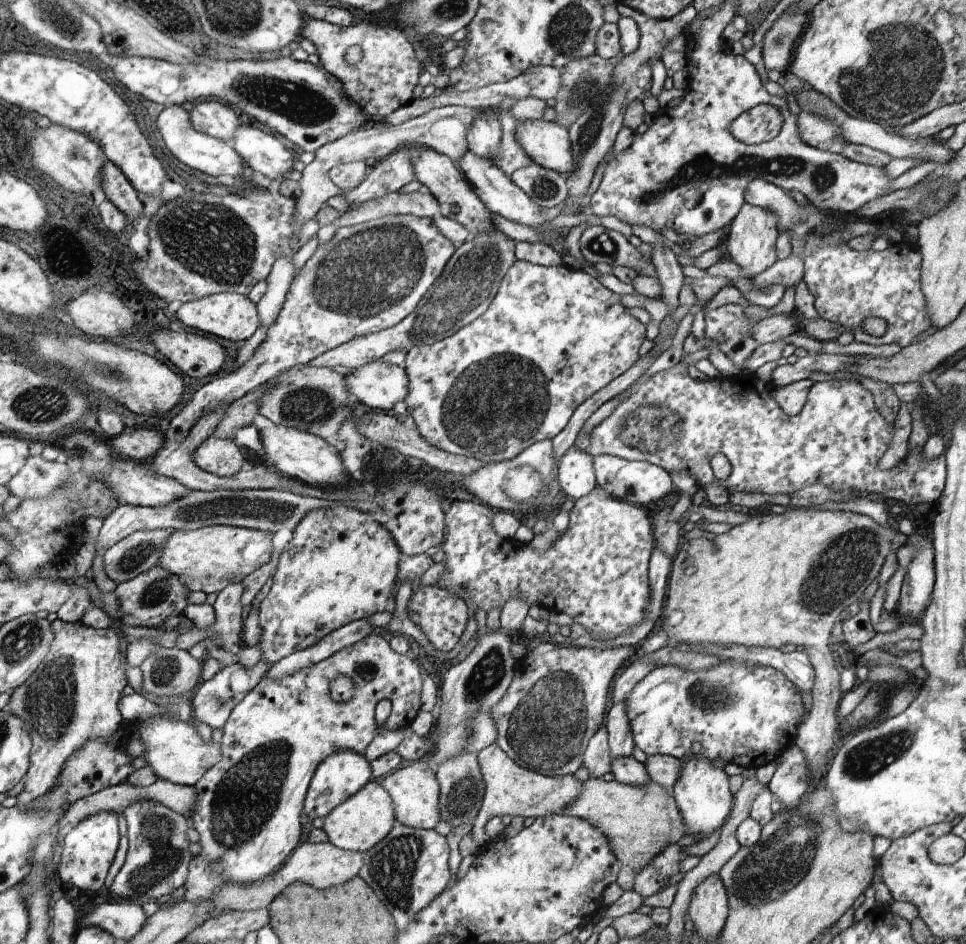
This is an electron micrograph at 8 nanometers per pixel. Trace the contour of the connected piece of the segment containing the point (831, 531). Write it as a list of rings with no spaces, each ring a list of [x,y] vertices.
[[[789,507],[783,514],[768,513],[752,515],[751,519],[742,522],[742,524],[733,526],[728,532],[717,534],[713,540],[706,537],[687,540],[683,544],[680,552],[677,552],[671,561],[671,574],[669,575],[669,583],[667,586],[667,595],[665,596],[665,603],[662,609],[662,616],[660,618],[659,627],[657,630],[662,630],[668,634],[669,646],[676,646],[676,644],[716,644],[716,646],[746,646],[746,648],[782,648],[786,644],[794,644],[794,646],[803,646],[808,651],[808,657],[815,671],[814,685],[812,688],[812,708],[807,713],[806,722],[802,722],[798,727],[798,732],[795,738],[795,746],[800,748],[808,760],[808,772],[810,778],[813,779],[811,789],[814,786],[822,783],[828,764],[830,763],[831,755],[833,755],[836,744],[836,730],[840,724],[840,720],[836,718],[836,711],[839,703],[843,698],[844,693],[840,690],[840,672],[834,666],[835,653],[831,647],[829,639],[832,627],[839,620],[840,613],[854,604],[856,600],[862,598],[862,594],[874,586],[880,574],[880,570],[884,566],[888,554],[890,552],[897,552],[897,550],[907,541],[906,536],[898,534],[895,519],[890,519],[885,526],[878,524],[874,519],[866,514],[854,513],[852,511],[843,510],[815,510],[810,508],[796,508]]]

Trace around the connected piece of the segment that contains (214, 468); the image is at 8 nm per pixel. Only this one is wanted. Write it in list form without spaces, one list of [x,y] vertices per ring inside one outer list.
[[[218,436],[206,438],[194,450],[192,458],[194,458],[194,464],[198,468],[222,478],[234,476],[234,474],[240,472],[244,460],[246,460],[242,450],[234,442]]]

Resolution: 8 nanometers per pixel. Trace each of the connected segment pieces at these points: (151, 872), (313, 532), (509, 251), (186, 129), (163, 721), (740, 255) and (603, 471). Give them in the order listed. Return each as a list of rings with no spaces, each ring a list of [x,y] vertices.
[[[153,800],[131,804],[124,810],[123,816],[128,824],[129,848],[123,866],[108,888],[109,896],[114,900],[132,901],[138,905],[158,902],[162,896],[168,898],[168,894],[180,888],[188,876],[188,862],[192,854],[186,840],[186,818]]]
[[[328,504],[328,506],[322,506],[322,508],[316,508],[316,510],[308,512],[300,520],[298,526],[293,530],[292,539],[285,545],[279,556],[277,570],[272,578],[272,587],[266,594],[266,598],[259,604],[258,624],[262,628],[262,636],[260,636],[260,642],[257,645],[262,650],[261,660],[268,662],[268,664],[276,664],[276,662],[292,653],[306,650],[308,647],[318,644],[327,634],[338,630],[344,625],[352,624],[352,622],[357,620],[367,619],[378,613],[396,612],[396,593],[401,585],[398,584],[398,564],[400,564],[400,558],[404,558],[405,554],[391,532],[388,532],[388,528],[384,528],[384,525],[383,518],[378,518],[377,515],[372,513],[362,512],[355,508],[354,504],[351,506],[348,506],[348,504]]]
[[[497,229],[482,234],[471,235],[447,262],[447,268],[424,295],[419,306],[406,316],[400,324],[386,328],[371,335],[358,336],[323,355],[311,360],[310,366],[356,369],[364,364],[381,359],[384,354],[394,350],[407,350],[415,346],[438,343],[454,336],[460,328],[474,323],[495,300],[507,272],[514,266],[516,241],[508,238]]]
[[[170,105],[166,107],[156,120],[158,131],[168,150],[180,162],[190,166],[192,170],[200,170],[210,176],[240,176],[246,166],[239,152],[228,142],[218,140],[218,138],[198,132],[190,120],[188,110],[181,105]]]
[[[150,717],[141,723],[140,739],[146,744],[147,766],[154,770],[158,779],[174,784],[195,785],[223,758],[223,746],[213,740],[204,740],[193,722],[183,722],[170,717]]]
[[[744,203],[742,210],[732,220],[730,232],[727,233],[723,242],[727,249],[727,254],[732,256],[732,260],[740,266],[741,274],[747,279],[752,279],[756,274],[764,272],[776,262],[776,236],[778,236],[779,217],[774,212],[768,212],[766,208]]]
[[[604,455],[593,457],[593,468],[597,486],[602,486],[612,497],[628,501],[632,504],[654,504],[668,497],[676,489],[671,473],[662,467],[646,461],[630,461],[620,456]]]

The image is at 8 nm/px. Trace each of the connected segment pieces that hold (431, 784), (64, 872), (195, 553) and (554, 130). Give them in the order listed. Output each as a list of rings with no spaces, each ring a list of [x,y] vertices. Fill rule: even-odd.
[[[414,761],[402,764],[395,771],[377,780],[391,794],[395,816],[400,824],[415,829],[434,829],[438,824],[438,781],[430,772],[430,765]]]
[[[98,812],[88,816],[82,823],[76,824],[74,828],[64,837],[60,844],[59,855],[57,855],[56,878],[63,887],[80,888],[86,892],[98,892],[104,888],[108,868],[112,866],[118,840],[120,840],[120,820],[116,812]]]
[[[208,525],[194,530],[173,530],[164,543],[159,565],[180,578],[190,591],[218,594],[231,584],[241,583],[252,572],[270,562],[272,532],[232,525]]]
[[[520,120],[516,121],[514,134],[533,163],[565,176],[574,174],[576,159],[572,156],[569,129],[554,121]]]

